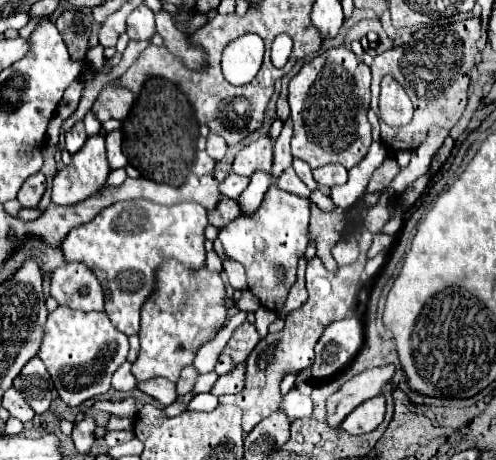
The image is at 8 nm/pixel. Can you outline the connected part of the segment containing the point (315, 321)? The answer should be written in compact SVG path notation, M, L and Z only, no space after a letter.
M359 227L354 234L360 248L360 256L353 264L340 267L339 272L333 273L325 270L323 262L315 256L307 264L307 290L309 290L309 300L299 308L289 314L285 320L285 328L277 334L269 334L265 340L261 340L255 350L247 358L247 384L239 394L231 396L221 396L221 404L235 404L243 410L243 432L251 432L253 426L259 424L259 420L267 418L269 414L279 410L281 402L281 392L279 392L279 382L287 372L293 370L305 370L313 364L313 346L321 338L323 330L335 322L343 320L354 304L361 282L361 275L367 262L367 251L372 245L373 235L366 227Z

